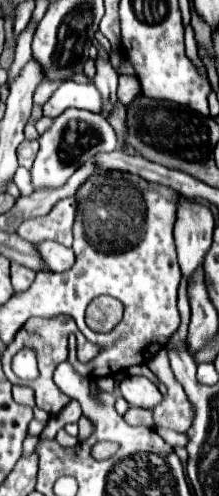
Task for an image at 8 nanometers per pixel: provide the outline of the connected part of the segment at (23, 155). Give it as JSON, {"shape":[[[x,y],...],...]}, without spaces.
{"shape":[[[23,141],[23,143],[17,147],[19,165],[25,167],[25,169],[31,169],[33,159],[35,159],[35,155],[37,155],[37,149],[39,149],[39,143],[37,143],[37,141]]]}

